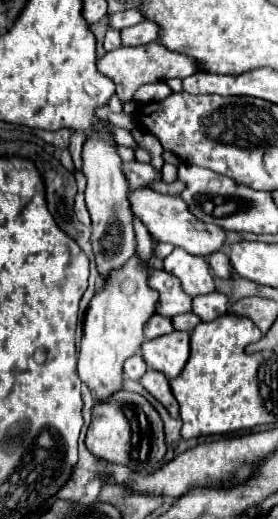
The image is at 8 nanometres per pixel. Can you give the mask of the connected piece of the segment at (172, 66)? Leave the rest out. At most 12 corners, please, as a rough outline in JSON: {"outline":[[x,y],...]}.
{"outline":[[160,43],[98,58],[120,101],[140,85],[198,73],[202,65]]}

